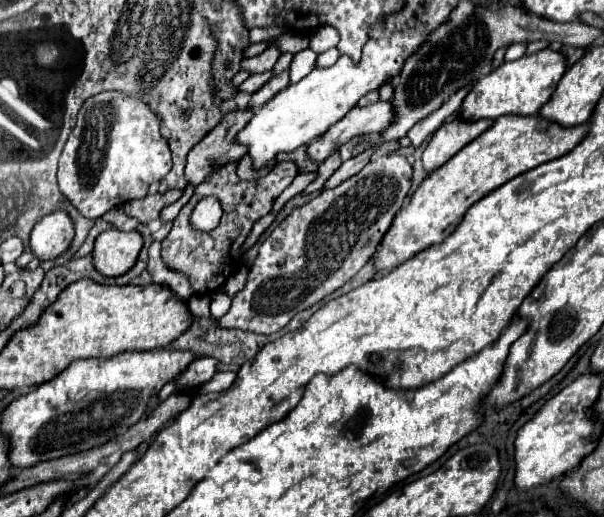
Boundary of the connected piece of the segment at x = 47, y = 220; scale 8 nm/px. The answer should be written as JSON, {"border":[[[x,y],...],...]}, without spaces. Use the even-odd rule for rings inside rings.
{"border":[[[55,210],[41,218],[31,232],[31,250],[39,260],[53,260],[61,256],[73,242],[73,220],[65,210]]]}

